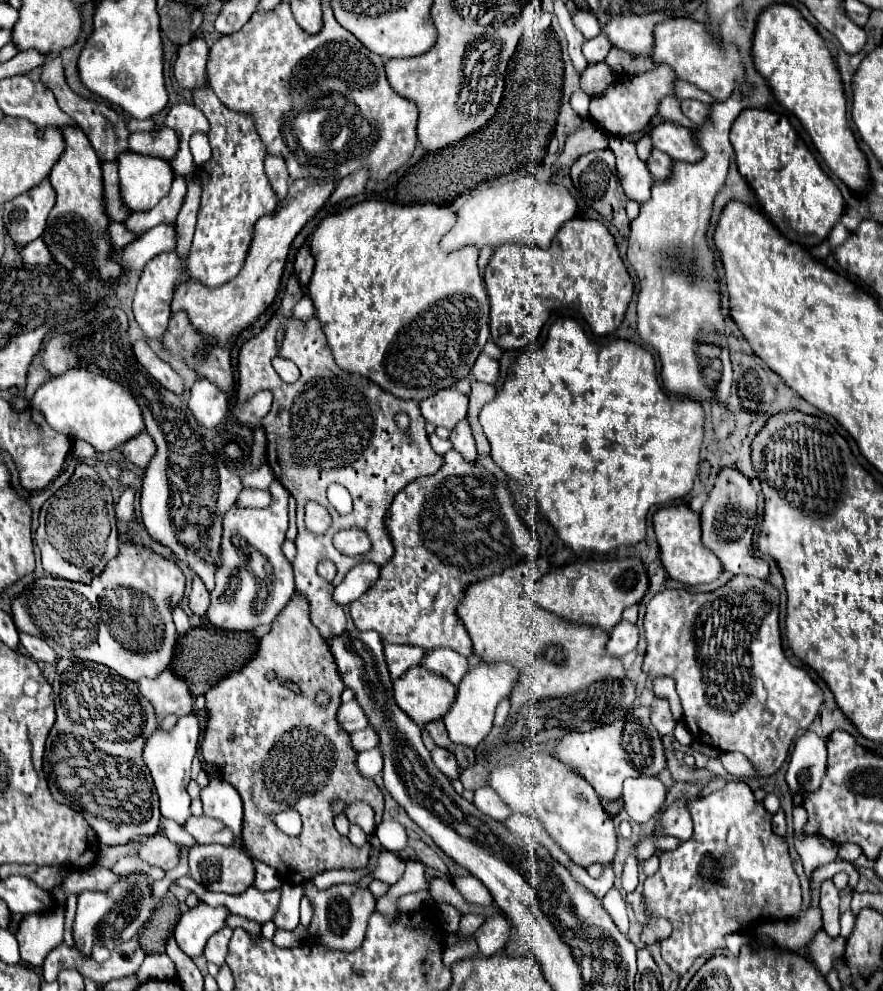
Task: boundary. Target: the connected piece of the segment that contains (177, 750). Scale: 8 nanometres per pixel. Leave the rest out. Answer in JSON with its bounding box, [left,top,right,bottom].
[142,715,200,825]

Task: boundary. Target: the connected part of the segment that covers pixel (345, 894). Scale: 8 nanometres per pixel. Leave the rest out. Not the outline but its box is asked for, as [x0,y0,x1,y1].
[304,883,376,951]

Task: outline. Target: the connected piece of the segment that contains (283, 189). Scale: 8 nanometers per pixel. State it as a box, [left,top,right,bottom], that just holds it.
[266,157,290,201]

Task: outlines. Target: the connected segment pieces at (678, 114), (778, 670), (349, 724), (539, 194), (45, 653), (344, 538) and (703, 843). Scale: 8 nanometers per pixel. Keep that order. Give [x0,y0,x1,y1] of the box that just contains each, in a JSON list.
[[658,95,694,129],[642,575,824,777],[338,699,368,733],[440,175,576,253],[20,633,56,663],[334,529,370,557],[642,781,802,975]]

